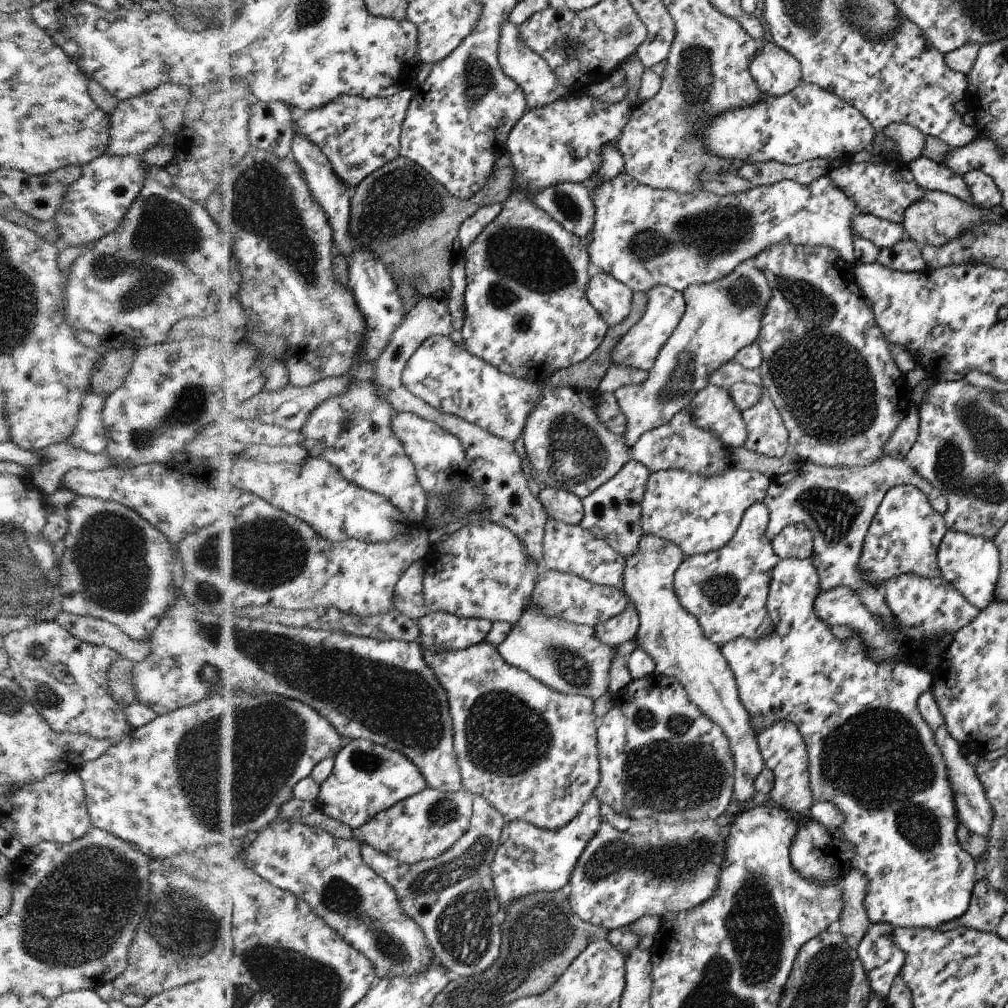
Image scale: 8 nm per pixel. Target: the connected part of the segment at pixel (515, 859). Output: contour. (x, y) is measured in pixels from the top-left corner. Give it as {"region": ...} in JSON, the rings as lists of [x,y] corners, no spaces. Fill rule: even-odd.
{"region":[[[594,796],[568,825],[558,830],[542,830],[542,827],[522,820],[505,822],[493,862],[493,884],[501,902],[501,913],[528,894],[567,889],[581,854],[600,832],[601,825],[601,802]]]}

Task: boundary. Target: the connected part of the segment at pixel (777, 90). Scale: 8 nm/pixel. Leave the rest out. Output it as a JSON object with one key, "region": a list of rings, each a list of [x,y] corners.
{"region":[[[764,42],[757,56],[750,60],[748,71],[767,96],[782,96],[794,90],[804,77],[801,63],[777,43]]]}

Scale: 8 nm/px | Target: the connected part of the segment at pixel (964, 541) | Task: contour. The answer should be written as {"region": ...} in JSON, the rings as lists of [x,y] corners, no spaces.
{"region":[[[948,530],[937,553],[937,562],[941,568],[941,577],[953,583],[974,606],[982,610],[993,601],[1001,572],[1000,548],[993,540]]]}

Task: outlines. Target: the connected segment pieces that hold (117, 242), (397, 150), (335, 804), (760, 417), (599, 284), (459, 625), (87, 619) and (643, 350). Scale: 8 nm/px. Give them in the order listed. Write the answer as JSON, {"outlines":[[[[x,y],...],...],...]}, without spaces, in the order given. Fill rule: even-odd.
{"outlines":[[[[145,161],[141,165],[146,168],[146,178],[144,178],[144,186],[138,192],[138,196],[134,198],[128,212],[122,218],[122,222],[106,236],[103,236],[98,242],[87,252],[78,256],[74,260],[74,264],[70,266],[70,278],[66,282],[65,297],[66,297],[66,315],[65,327],[75,329],[76,331],[90,331],[101,338],[101,344],[107,349],[127,349],[127,348],[141,348],[153,344],[160,344],[170,339],[170,330],[175,322],[192,316],[192,318],[205,318],[215,313],[221,313],[221,306],[237,306],[238,294],[242,290],[242,283],[245,281],[245,276],[242,275],[241,263],[237,258],[236,238],[233,231],[229,235],[225,235],[222,230],[216,226],[212,217],[201,203],[194,202],[188,198],[182,191],[174,186],[171,181],[170,174],[166,172],[165,168],[160,168],[156,165],[147,164]]],[[[414,87],[391,97],[366,98],[344,94],[328,106],[301,113],[295,130],[310,142],[318,144],[334,164],[342,182],[356,190],[371,174],[402,155],[402,134],[413,99],[418,96]]],[[[368,739],[347,741],[337,754],[332,776],[324,782],[318,809],[331,818],[349,824],[352,829],[366,826],[382,811],[390,810],[398,802],[420,794],[429,787],[421,767],[400,751]]],[[[766,388],[758,404],[743,410],[742,416],[749,430],[744,448],[772,458],[782,458],[790,450],[789,429]]],[[[599,273],[590,281],[588,299],[601,313],[601,317],[609,323],[609,328],[612,328],[612,326],[620,325],[629,317],[632,312],[633,294],[633,289],[626,286],[626,283],[620,282],[611,274]]],[[[430,612],[428,616],[419,620],[422,634],[419,642],[425,650],[434,652],[444,652],[444,650],[468,650],[470,646],[478,644],[485,640],[490,632],[492,623],[488,620],[479,618],[460,618],[455,614],[446,614],[446,612]]],[[[61,610],[55,621],[68,630],[74,638],[90,644],[109,646],[118,652],[120,657],[134,663],[142,662],[150,654],[152,638],[136,642],[130,636],[126,636],[118,626],[106,620],[90,615],[80,616]]],[[[658,285],[647,290],[646,296],[648,296],[648,304],[646,304],[644,316],[614,346],[614,350],[610,354],[610,360],[620,364],[620,366],[630,366],[630,368],[644,370],[648,374],[685,314],[685,295],[683,291],[674,290],[673,287]]]]}

